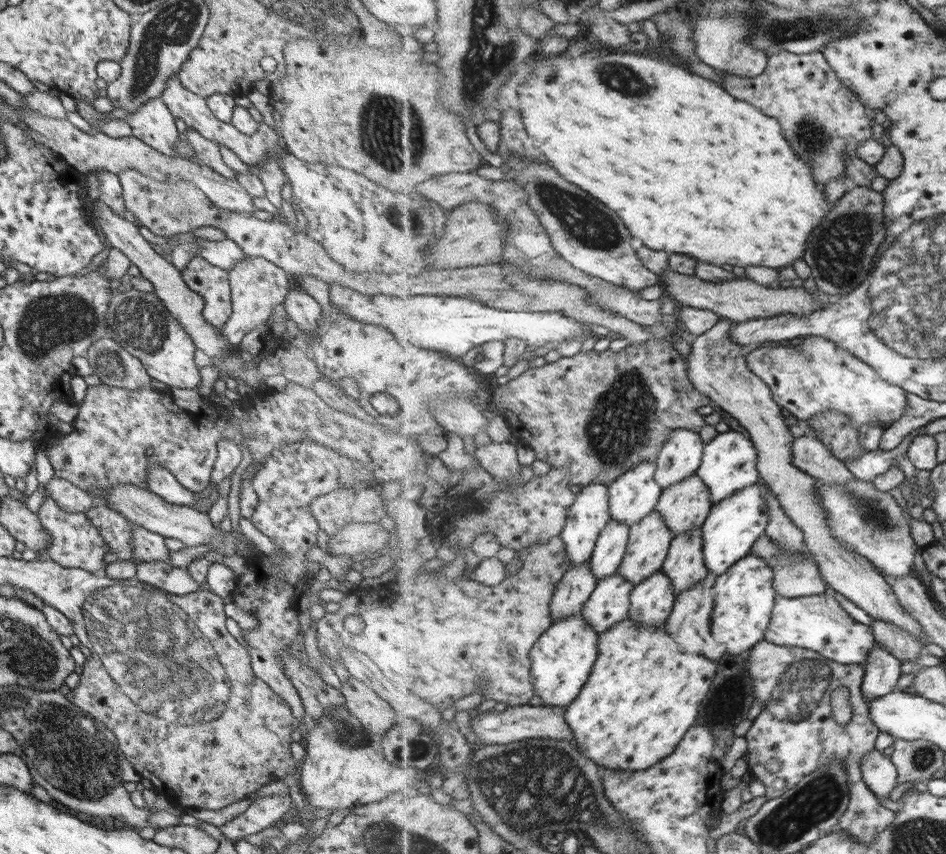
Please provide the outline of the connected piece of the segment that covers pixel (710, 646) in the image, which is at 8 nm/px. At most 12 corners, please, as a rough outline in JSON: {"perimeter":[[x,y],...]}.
{"perimeter":[[710,570],[698,585],[676,595],[666,623],[673,638],[695,654],[719,660],[711,636]]}

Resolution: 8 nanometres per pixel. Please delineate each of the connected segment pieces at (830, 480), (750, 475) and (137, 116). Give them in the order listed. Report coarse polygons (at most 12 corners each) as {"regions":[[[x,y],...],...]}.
{"regions":[[[812,434],[796,438],[795,466],[826,484],[855,480]],[[727,430],[704,446],[697,475],[717,504],[761,480],[751,437]],[[159,96],[126,121],[134,138],[167,157],[180,135]]]}

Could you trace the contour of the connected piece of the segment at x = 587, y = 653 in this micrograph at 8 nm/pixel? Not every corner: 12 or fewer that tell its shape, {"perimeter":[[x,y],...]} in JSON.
{"perimeter":[[582,613],[554,623],[532,649],[546,707],[589,684],[600,634]]}

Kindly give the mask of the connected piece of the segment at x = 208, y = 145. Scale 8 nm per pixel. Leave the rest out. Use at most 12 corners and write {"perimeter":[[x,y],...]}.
{"perimeter":[[189,127],[189,142],[198,163],[223,178],[235,173],[223,163],[215,142],[205,140]]}

